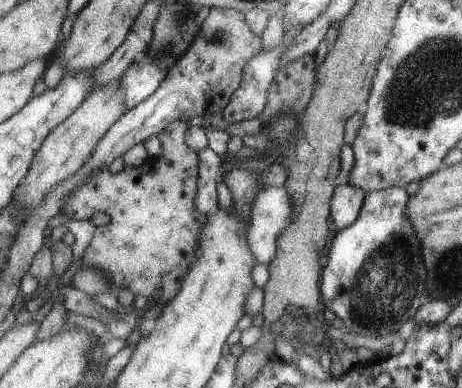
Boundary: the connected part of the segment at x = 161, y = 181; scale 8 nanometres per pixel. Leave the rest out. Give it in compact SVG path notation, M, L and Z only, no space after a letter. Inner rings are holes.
M174 121L173 123L169 123L167 127L161 131L161 139L163 139L163 147L165 147L165 151L163 151L163 159L160 157L151 158L147 157L143 162L142 166L124 166L121 171L115 173L111 173L109 168L101 169L95 177L91 177L87 183L85 183L85 187L79 187L79 189L75 189L75 191L71 191L71 195L67 197L67 201L65 201L65 207L63 207L63 214L67 215L67 217L71 217L73 220L86 220L93 213L99 213L99 211L105 211L105 214L109 216L109 221L105 225L99 225L97 227L97 233L95 233L95 237L91 240L89 244L89 249L85 252L85 257L83 259L83 263L85 267L99 267L99 269L103 269L103 273L111 279L111 292L113 294L117 293L117 291L130 290L135 295L141 294L145 297L154 296L157 294L157 291L160 290L159 297L154 301L153 307L157 306L157 315L153 317L153 319L157 320L157 317L165 311L165 307L167 307L167 303L171 303L177 295L179 295L179 291L181 291L181 287L183 287L183 279L185 279L185 275L187 275L187 271L191 269L191 263L199 257L199 230L201 226L205 223L209 223L209 216L203 215L203 213L199 213L197 209L197 193L198 193L198 176L200 175L199 165L201 165L201 160L199 159L198 152L194 149L191 149L186 142L186 130L189 129L189 126L184 121Z

